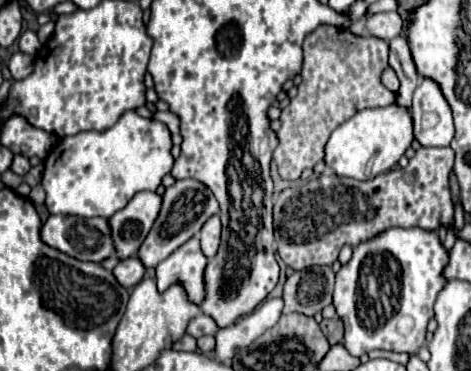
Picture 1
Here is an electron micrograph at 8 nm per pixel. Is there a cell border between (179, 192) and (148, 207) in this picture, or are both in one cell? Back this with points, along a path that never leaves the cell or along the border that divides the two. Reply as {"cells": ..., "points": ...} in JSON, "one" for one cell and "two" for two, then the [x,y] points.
{"cells":"two","points":[[134,256],[141,247],[143,240],[147,237],[147,234],[151,231],[161,211],[162,196]]}

